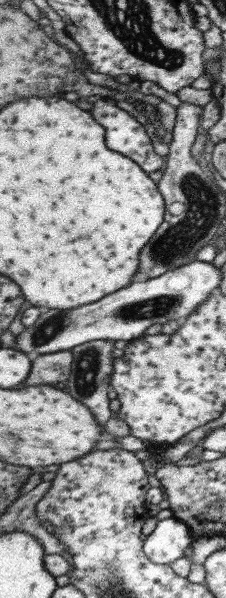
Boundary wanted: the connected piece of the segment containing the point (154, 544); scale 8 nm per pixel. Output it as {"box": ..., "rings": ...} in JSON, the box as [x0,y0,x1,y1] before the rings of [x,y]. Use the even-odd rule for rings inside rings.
{"box":[144,516,194,565],"rings":[[[174,516],[161,520],[155,530],[144,541],[144,552],[153,563],[169,565],[183,556],[192,548],[194,538],[187,524]]]}

